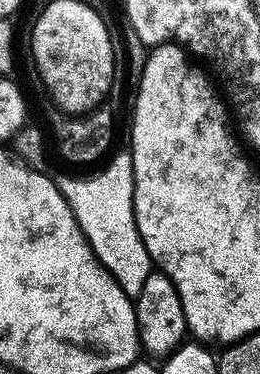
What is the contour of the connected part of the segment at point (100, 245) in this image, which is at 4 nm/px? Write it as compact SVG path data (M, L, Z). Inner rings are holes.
M123 152L123 154L117 155L104 170L99 170L96 174L89 175L88 178L74 178L71 174L56 173L54 179L55 186L65 196L65 200L69 204L81 232L89 240L97 260L101 260L101 264L117 280L117 284L121 284L121 288L127 295L139 294L141 288L145 288L145 280L149 280L149 276L153 272L153 263L135 223L135 205L133 204L135 177L130 153Z

